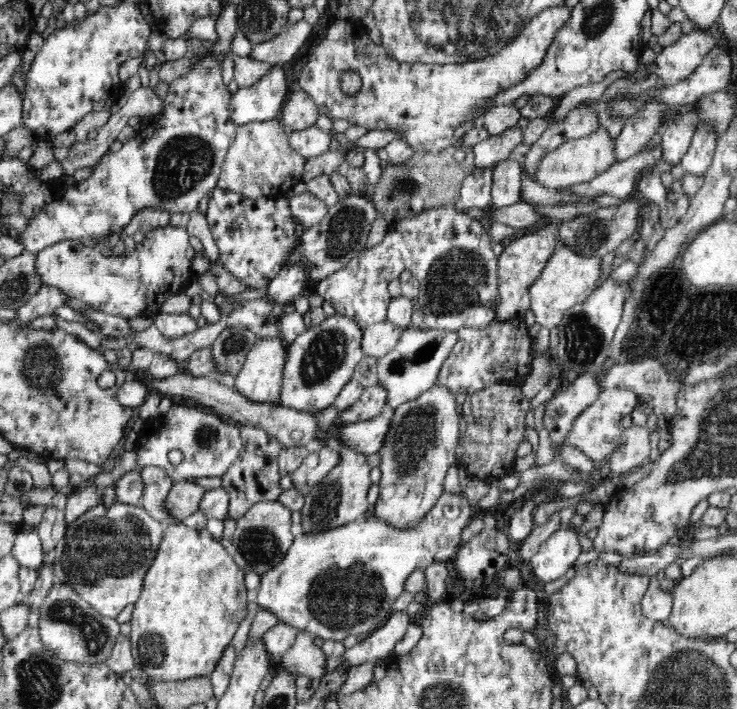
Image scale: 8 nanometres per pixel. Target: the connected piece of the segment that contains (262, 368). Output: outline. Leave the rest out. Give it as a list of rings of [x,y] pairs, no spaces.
[[[280,338],[257,341],[235,378],[235,390],[252,403],[278,405],[287,349]]]

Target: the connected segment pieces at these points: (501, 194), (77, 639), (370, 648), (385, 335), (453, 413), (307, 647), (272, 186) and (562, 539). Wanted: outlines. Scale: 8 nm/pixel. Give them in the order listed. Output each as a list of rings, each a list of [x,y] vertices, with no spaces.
[[[504,159],[493,169],[492,206],[506,206],[520,201],[522,162]]]
[[[56,582],[44,604],[40,606],[40,638],[50,652],[60,659],[77,663],[106,663],[114,643],[121,635],[120,623],[116,619],[101,615],[86,602],[72,585]]]
[[[395,611],[387,622],[374,630],[370,636],[358,641],[352,648],[344,651],[344,658],[349,667],[360,664],[375,664],[388,662],[393,653],[394,645],[404,636],[408,622],[408,615]]]
[[[387,318],[363,329],[361,347],[364,354],[379,359],[394,350],[402,328],[394,326]]]
[[[435,385],[411,403],[403,403],[392,414],[386,443],[379,452],[382,456],[379,498],[374,516],[398,530],[416,526],[425,512],[443,493],[443,484],[454,452],[460,445],[460,420],[456,398],[444,386]]]
[[[300,631],[294,644],[275,662],[283,664],[285,671],[295,677],[300,675],[320,679],[324,676],[322,649],[314,645],[314,636],[308,631]]]
[[[278,119],[238,126],[234,142],[222,165],[217,186],[248,198],[264,196],[284,199],[292,186],[303,180],[306,162],[306,159],[290,146],[289,138]]]
[[[560,524],[554,534],[531,556],[534,574],[544,582],[560,578],[582,552],[573,524]]]

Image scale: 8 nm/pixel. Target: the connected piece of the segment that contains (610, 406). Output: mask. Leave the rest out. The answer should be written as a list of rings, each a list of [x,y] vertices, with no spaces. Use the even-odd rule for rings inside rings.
[[[614,389],[603,390],[595,404],[584,410],[578,419],[575,420],[571,434],[568,436],[567,443],[576,446],[592,461],[604,466],[608,456],[616,450],[621,438],[620,420],[625,415],[630,415],[636,407],[642,406],[645,401],[632,390]]]

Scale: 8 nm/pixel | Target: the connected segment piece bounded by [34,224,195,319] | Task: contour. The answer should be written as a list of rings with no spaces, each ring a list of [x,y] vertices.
[[[168,224],[151,230],[145,237],[146,242],[126,258],[106,258],[94,248],[63,239],[36,253],[34,270],[42,283],[52,285],[72,298],[81,298],[98,311],[125,319],[136,314],[152,316],[160,312],[158,308],[168,296],[178,294],[180,286],[192,278],[190,265],[195,253],[188,241],[189,235],[182,227]]]

